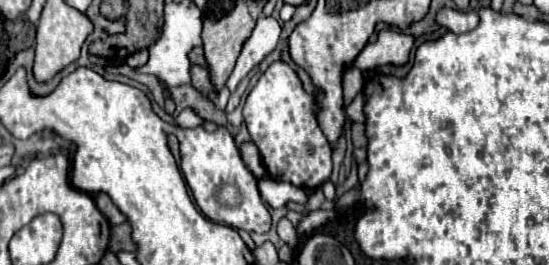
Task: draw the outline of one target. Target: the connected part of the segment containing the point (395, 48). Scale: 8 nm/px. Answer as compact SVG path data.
M381 30L375 44L367 44L361 54L353 60L359 70L371 70L385 64L403 66L415 44L415 36L401 30Z

